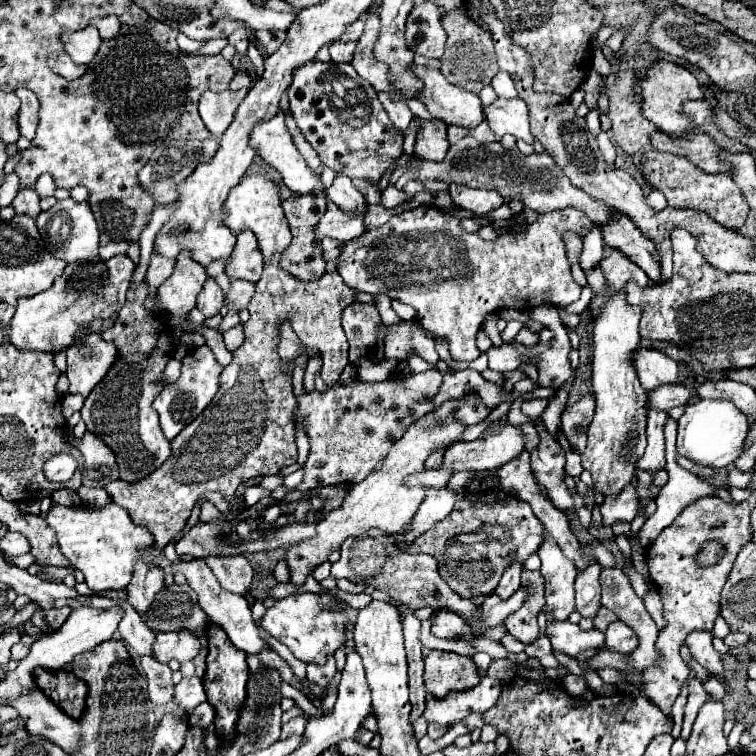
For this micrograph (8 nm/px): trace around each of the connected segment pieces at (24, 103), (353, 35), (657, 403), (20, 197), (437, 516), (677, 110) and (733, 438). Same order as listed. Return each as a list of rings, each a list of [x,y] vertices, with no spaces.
[[[17,89],[15,95],[21,99],[21,109],[19,109],[19,131],[23,137],[33,139],[35,129],[37,129],[37,111],[39,111],[39,101],[29,89]]]
[[[359,19],[355,21],[347,28],[346,32],[342,35],[341,41],[349,42],[359,40],[359,37],[361,37],[361,35],[363,34],[364,26],[365,26],[364,20]]]
[[[669,385],[669,387],[655,387],[649,393],[649,407],[659,407],[659,411],[669,411],[671,407],[677,405],[685,405],[691,397],[691,389],[683,387],[683,385]]]
[[[23,189],[17,193],[17,197],[13,199],[13,209],[17,215],[29,215],[33,219],[37,219],[37,215],[41,213],[41,207],[39,207],[39,195],[35,193],[35,189]]]
[[[425,489],[425,501],[421,503],[417,515],[413,517],[409,531],[405,535],[401,535],[405,539],[405,543],[413,543],[413,539],[417,535],[421,535],[423,531],[431,529],[433,523],[443,521],[451,509],[453,503],[459,499],[459,495],[451,489]]]
[[[653,61],[645,75],[639,79],[641,87],[641,113],[659,129],[669,135],[687,135],[693,131],[693,121],[689,115],[681,111],[683,99],[701,99],[703,91],[699,89],[699,83],[691,71],[687,71],[681,65],[675,65],[671,61]]]
[[[728,399],[699,401],[697,405],[687,405],[683,417],[679,419],[677,451],[679,455],[691,459],[693,463],[721,469],[741,455],[747,431],[749,431],[747,417]]]

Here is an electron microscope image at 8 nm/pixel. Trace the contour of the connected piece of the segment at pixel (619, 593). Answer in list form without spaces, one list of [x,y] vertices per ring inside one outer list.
[[[603,569],[601,571],[601,589],[603,589],[603,597],[601,597],[601,605],[615,611],[617,617],[621,621],[625,621],[639,637],[639,647],[631,653],[631,655],[621,655],[621,653],[615,653],[615,651],[609,651],[609,649],[601,649],[593,659],[589,659],[585,665],[591,669],[591,671],[597,671],[601,667],[613,667],[613,669],[635,669],[635,671],[641,671],[645,667],[651,667],[657,663],[657,647],[655,647],[655,641],[657,641],[657,635],[659,635],[659,627],[655,625],[655,621],[649,617],[643,601],[635,595],[633,587],[631,587],[631,581],[629,577],[621,571],[621,569]]]

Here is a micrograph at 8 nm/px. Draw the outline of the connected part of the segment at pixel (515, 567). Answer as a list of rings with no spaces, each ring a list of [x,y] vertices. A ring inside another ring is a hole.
[[[513,561],[513,563],[507,567],[507,571],[503,573],[503,577],[501,577],[501,581],[499,581],[499,587],[495,589],[497,597],[509,599],[509,597],[521,587],[521,569],[523,569],[523,565],[517,563],[517,561]]]

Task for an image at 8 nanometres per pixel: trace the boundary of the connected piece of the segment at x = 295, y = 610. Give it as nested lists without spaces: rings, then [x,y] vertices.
[[[293,593],[285,599],[275,601],[275,605],[267,609],[267,613],[261,619],[261,627],[269,631],[277,641],[287,645],[297,659],[301,659],[303,663],[315,663],[315,665],[325,665],[329,655],[345,647],[347,623],[349,623],[349,617],[341,601],[327,593],[325,595]]]

